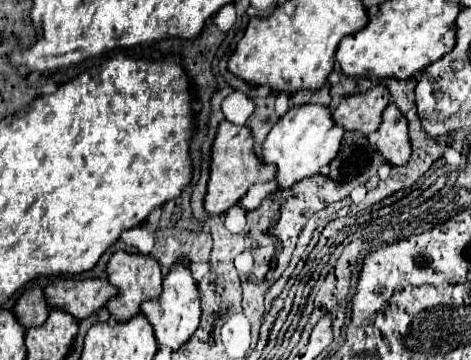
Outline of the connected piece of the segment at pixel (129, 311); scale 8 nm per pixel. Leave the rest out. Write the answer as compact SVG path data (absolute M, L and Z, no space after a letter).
M118 250L110 256L106 270L108 270L108 282L118 288L118 294L106 304L106 308L110 310L110 316L116 322L130 320L134 314L140 312L140 304L144 300L158 298L162 292L162 270L160 270L160 264L150 254L140 254L140 252L132 254L132 252Z

